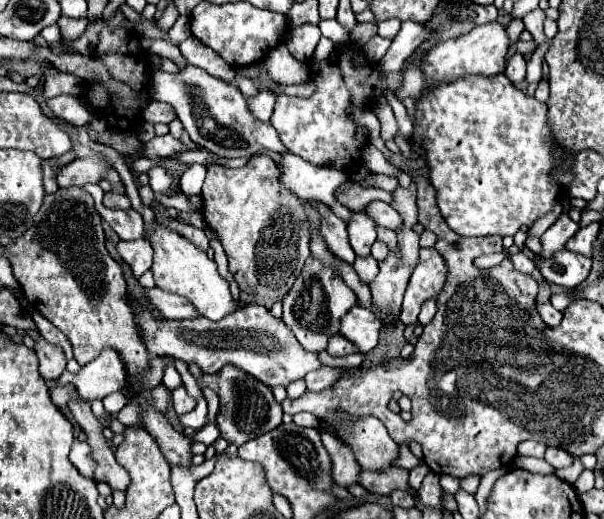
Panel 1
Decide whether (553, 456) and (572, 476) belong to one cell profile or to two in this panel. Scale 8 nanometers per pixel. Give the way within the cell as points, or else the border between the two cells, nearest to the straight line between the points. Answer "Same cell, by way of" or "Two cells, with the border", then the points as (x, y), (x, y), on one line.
Two cells, with the border (556, 470), (559, 470), (560, 468), (567, 468), (570, 465), (572, 465), (572, 463), (574, 462), (574, 457)

